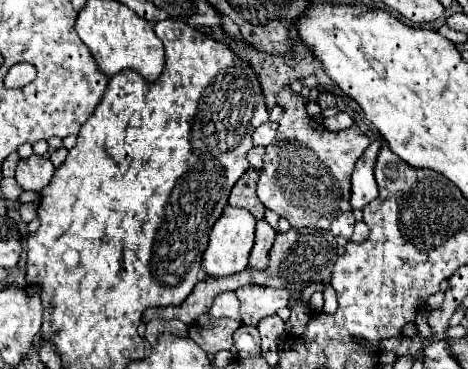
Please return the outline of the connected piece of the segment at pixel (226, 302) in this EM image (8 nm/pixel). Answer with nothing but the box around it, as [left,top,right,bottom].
[211,292,241,320]

